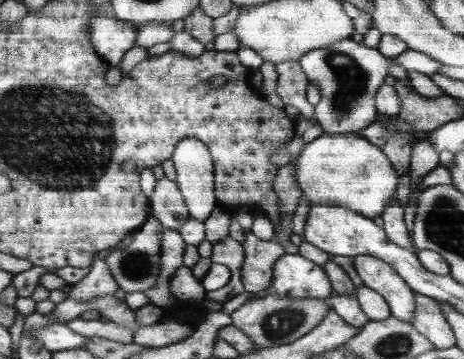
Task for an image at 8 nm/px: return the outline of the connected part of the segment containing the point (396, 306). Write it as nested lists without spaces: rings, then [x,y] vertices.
[[[368,255],[355,257],[354,263],[363,284],[381,293],[388,301],[392,316],[413,324],[415,292],[393,268],[383,260]]]

